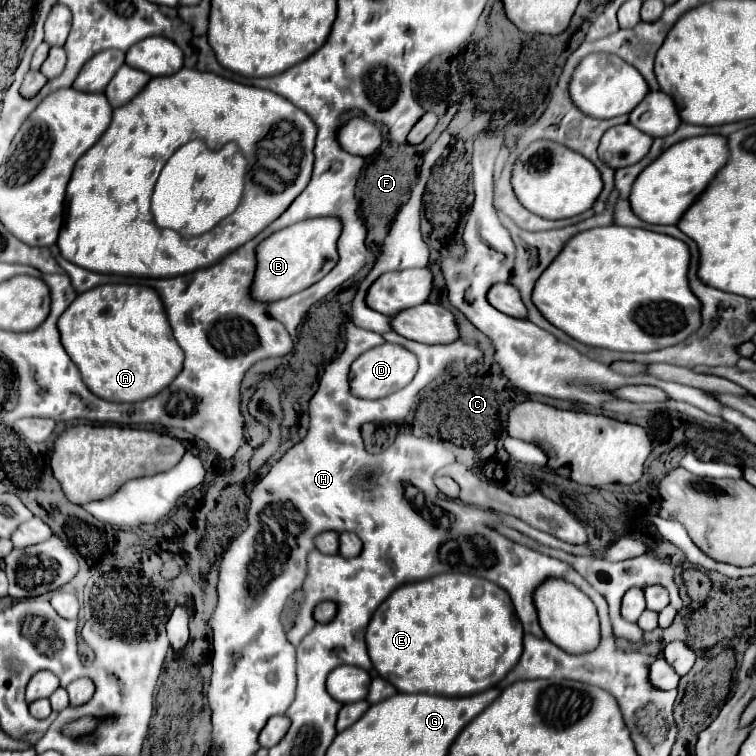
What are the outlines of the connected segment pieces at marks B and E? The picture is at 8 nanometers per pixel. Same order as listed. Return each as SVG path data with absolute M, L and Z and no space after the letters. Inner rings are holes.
M316 217L294 223L278 233L272 233L256 249L258 269L256 269L256 287L252 295L260 301L278 301L290 297L302 289L308 289L324 275L328 275L338 263L338 237L342 233L342 221L338 217Z
M444 573L398 587L376 609L366 631L366 645L378 675L388 679L400 693L460 697L486 691L502 681L520 661L522 635L522 623L516 619L512 601L502 587L474 575Z

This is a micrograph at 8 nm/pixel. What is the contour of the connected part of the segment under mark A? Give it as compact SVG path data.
M100 285L76 297L76 303L58 319L62 345L78 365L84 383L94 395L106 401L144 401L168 387L182 371L184 351L172 335L160 295L144 285Z

